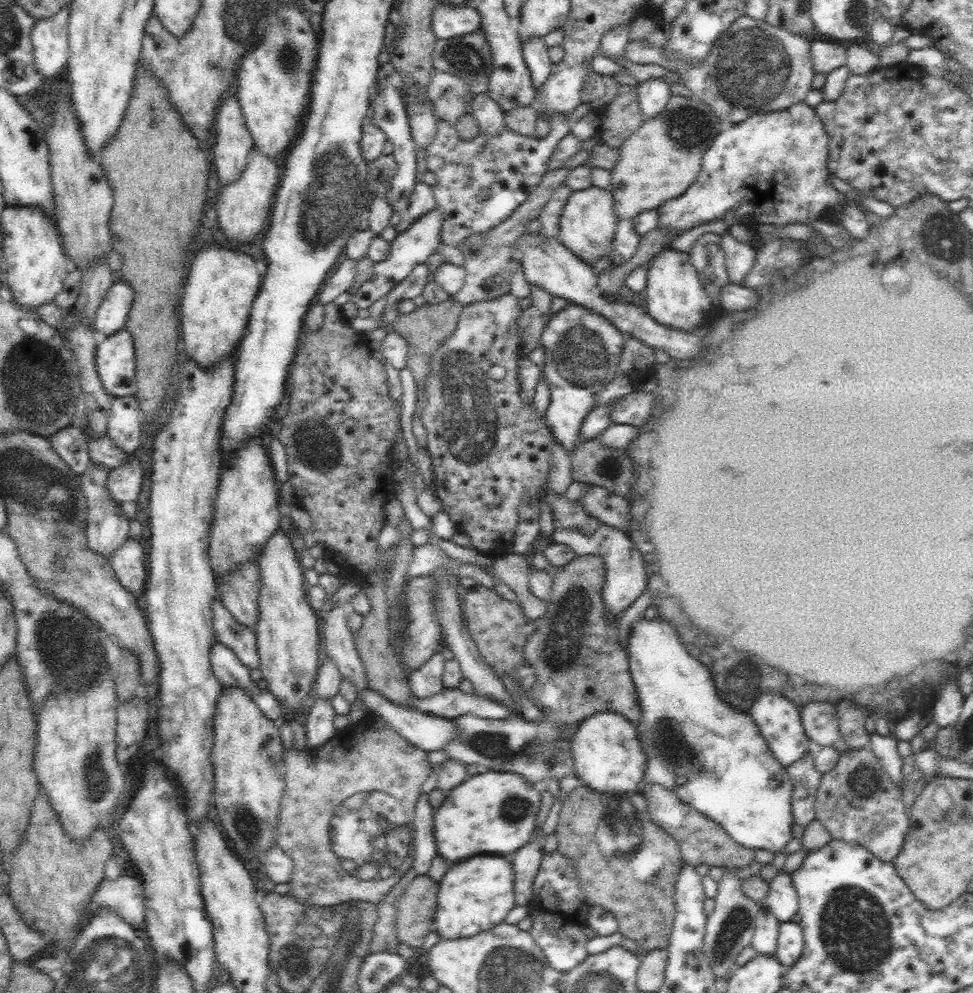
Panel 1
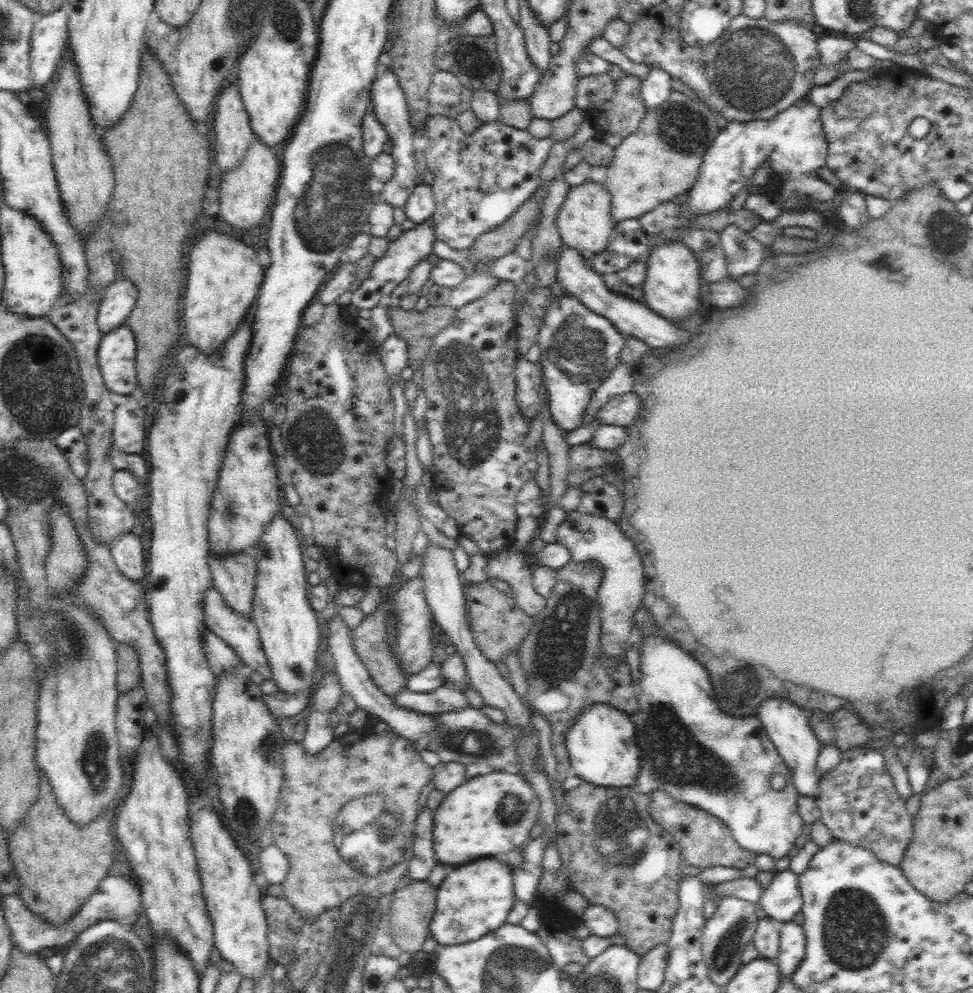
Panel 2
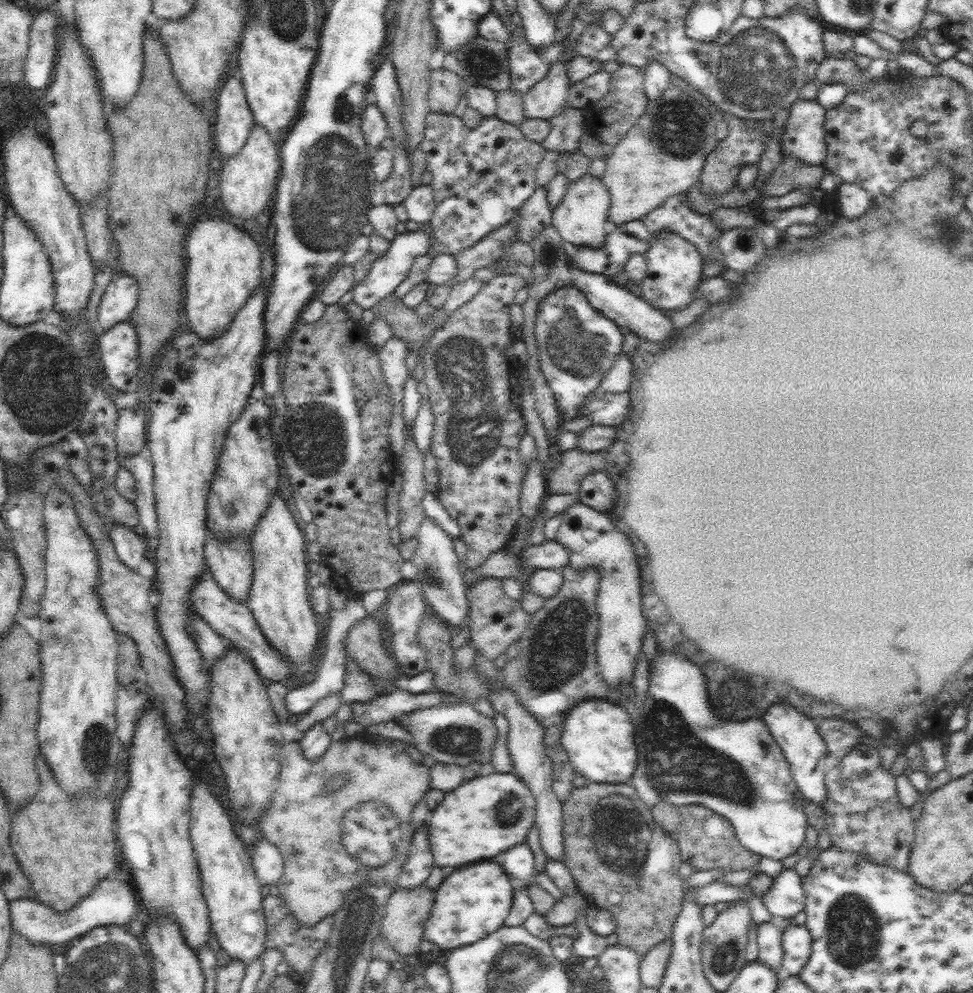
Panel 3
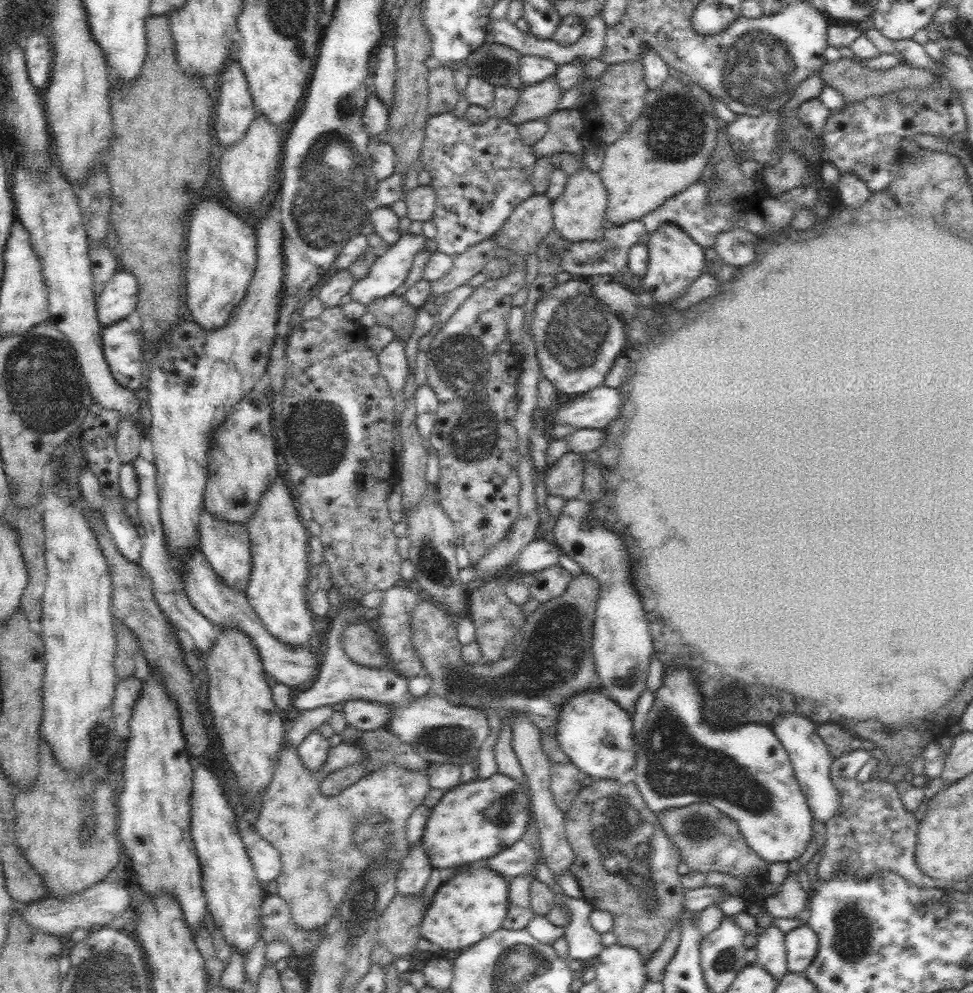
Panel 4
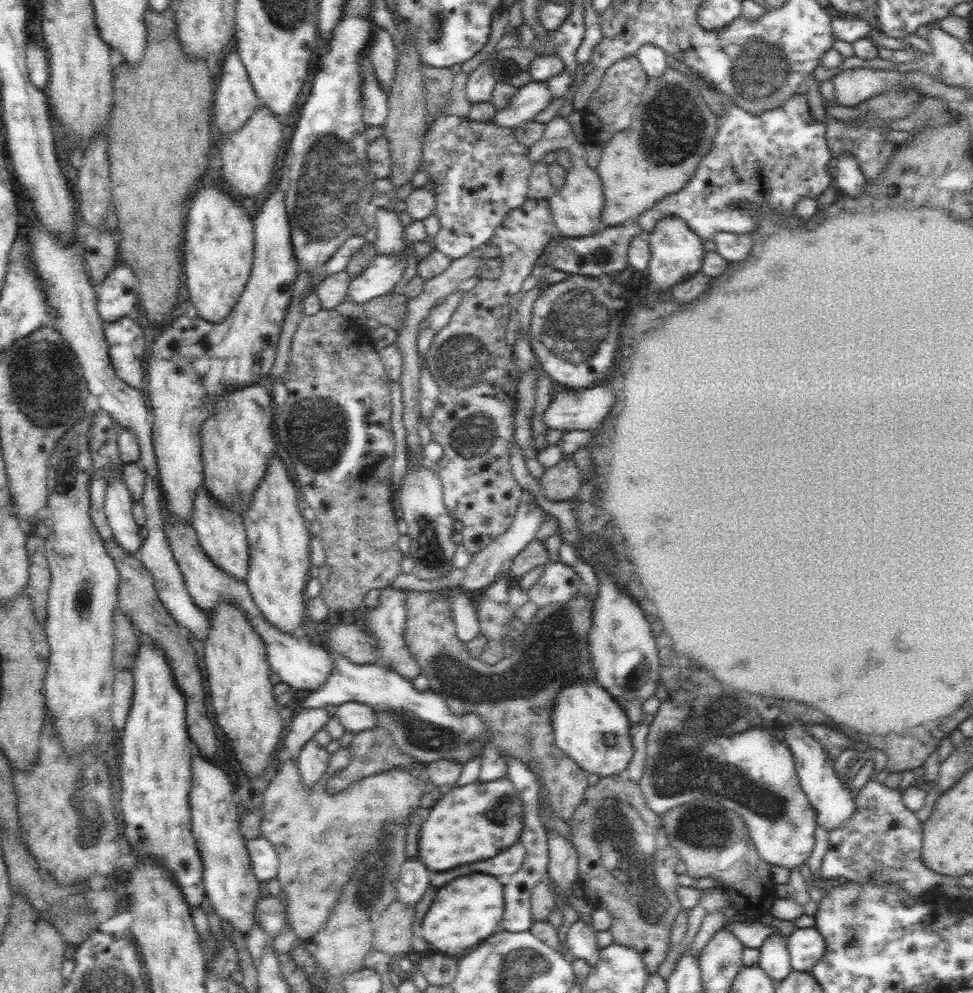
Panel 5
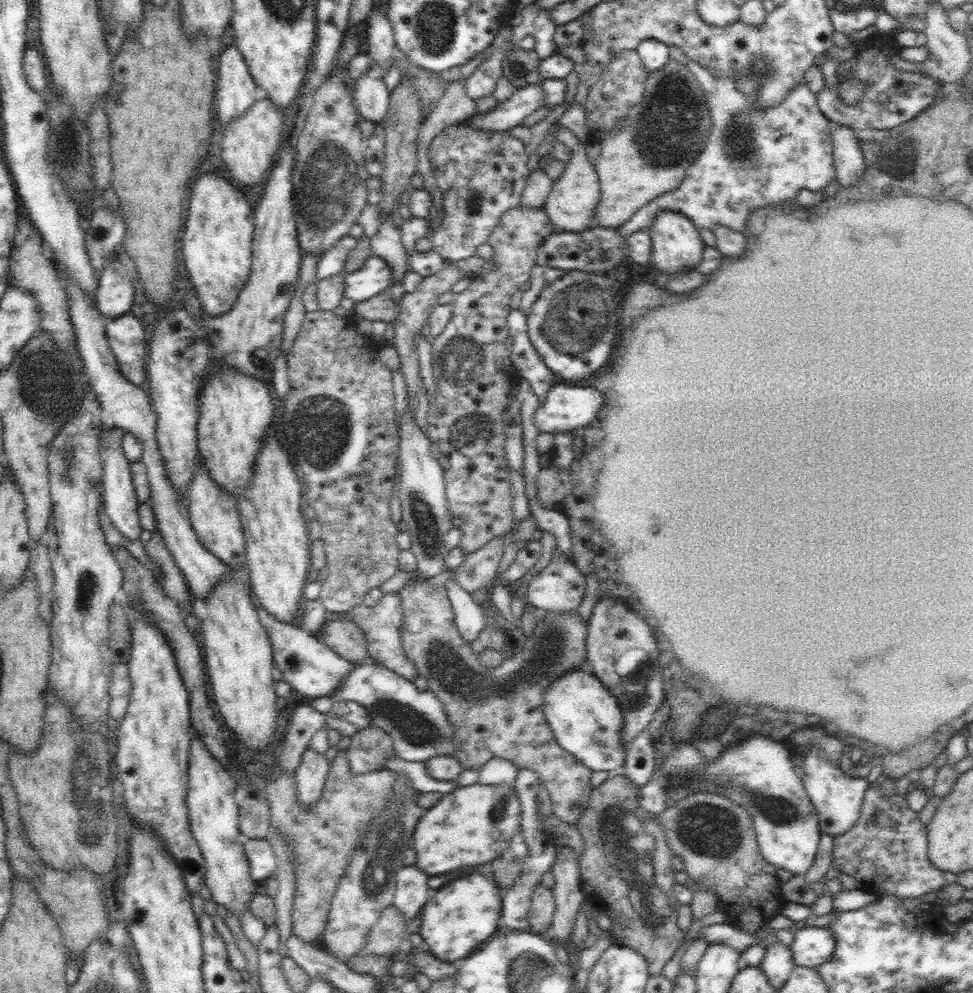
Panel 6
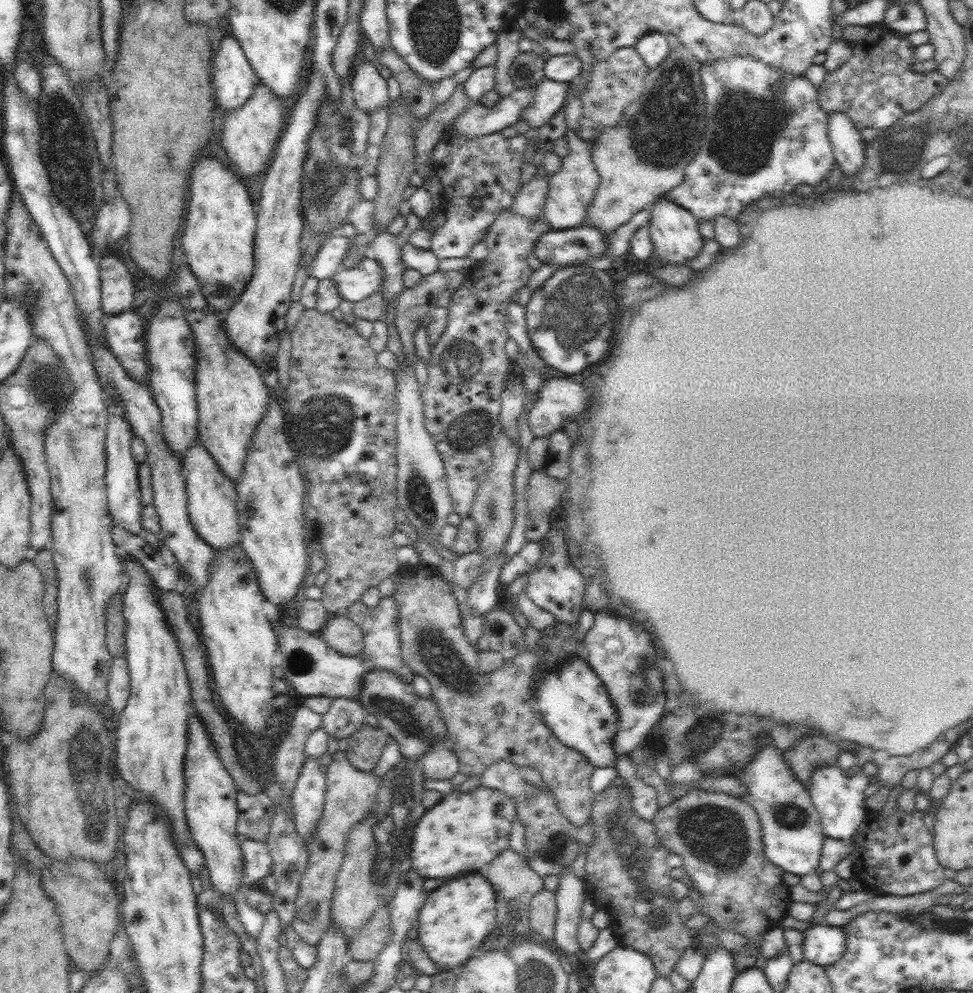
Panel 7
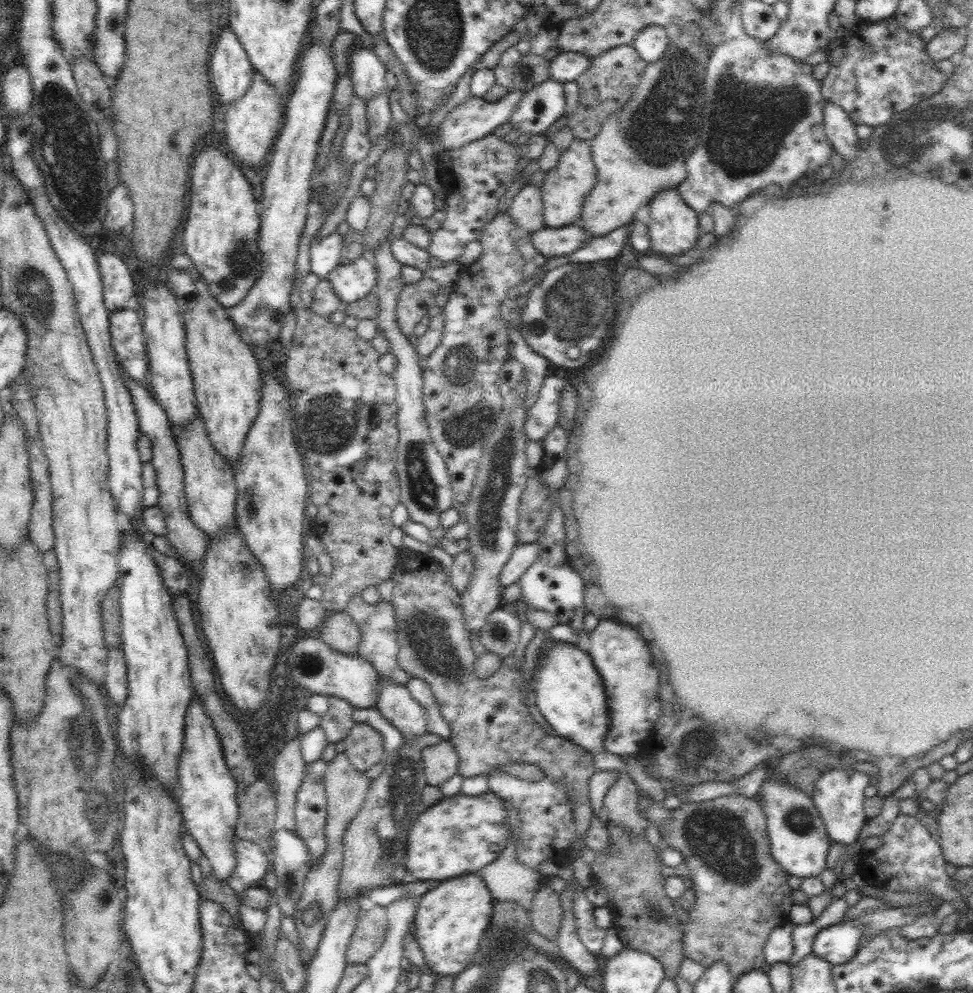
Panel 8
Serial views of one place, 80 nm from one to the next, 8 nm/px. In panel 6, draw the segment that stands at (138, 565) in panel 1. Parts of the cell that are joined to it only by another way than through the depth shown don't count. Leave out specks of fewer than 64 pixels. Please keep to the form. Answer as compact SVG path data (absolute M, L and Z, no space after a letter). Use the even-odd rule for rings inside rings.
M115 425L109 428L111 437L109 444L104 448L101 453L101 461L103 462L103 505L105 513L110 518L114 527L126 537L126 541L138 541L142 533L140 518L138 511L141 510L142 505L137 501L136 491L131 479L130 462L125 457L122 450L122 435L123 432Z

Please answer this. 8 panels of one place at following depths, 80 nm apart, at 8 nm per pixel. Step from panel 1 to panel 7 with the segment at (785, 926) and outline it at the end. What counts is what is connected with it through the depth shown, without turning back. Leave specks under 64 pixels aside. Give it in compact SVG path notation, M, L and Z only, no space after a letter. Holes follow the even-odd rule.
M812 925L803 933L803 958L808 962L827 966L842 958L847 939L842 925Z

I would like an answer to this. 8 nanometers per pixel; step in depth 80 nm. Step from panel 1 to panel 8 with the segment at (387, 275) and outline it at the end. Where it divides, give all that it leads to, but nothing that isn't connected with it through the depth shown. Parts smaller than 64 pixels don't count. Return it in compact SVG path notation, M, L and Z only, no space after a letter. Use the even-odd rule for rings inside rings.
M358 251L354 258L355 261L349 265L339 264L328 278L343 304L364 298L377 286L378 273L373 259Z

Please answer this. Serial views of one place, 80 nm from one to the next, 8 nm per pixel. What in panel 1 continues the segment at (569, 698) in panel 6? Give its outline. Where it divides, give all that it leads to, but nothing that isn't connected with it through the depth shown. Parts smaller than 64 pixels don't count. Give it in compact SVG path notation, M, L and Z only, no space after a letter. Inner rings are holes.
M607 710L582 719L573 731L571 749L575 760L573 774L596 792L629 794L645 780L647 758L637 727L617 712Z

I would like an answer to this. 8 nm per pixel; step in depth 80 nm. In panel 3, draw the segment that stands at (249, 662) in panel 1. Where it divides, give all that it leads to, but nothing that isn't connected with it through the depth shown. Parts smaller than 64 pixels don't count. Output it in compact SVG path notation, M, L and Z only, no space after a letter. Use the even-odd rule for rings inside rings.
M208 568L204 569L205 573L201 574L196 587L190 593L190 602L193 604L193 610L200 615L220 636L227 638L233 646L243 650L248 655L248 659L254 663L256 673L260 677L268 680L282 681L289 680L292 672L292 665L282 661L280 652L278 652L269 642L267 642L260 625L253 617L252 611L247 603L240 603L226 595L218 583L214 581L212 573Z

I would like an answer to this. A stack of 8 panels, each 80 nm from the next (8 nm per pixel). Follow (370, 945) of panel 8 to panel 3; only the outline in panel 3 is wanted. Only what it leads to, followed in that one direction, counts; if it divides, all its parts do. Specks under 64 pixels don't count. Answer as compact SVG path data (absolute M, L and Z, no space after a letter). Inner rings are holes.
M425 884L411 889L396 888L392 891L385 906L380 935L388 940L388 946L394 947L401 956L416 953L424 939L425 922L430 918L435 901L435 891Z

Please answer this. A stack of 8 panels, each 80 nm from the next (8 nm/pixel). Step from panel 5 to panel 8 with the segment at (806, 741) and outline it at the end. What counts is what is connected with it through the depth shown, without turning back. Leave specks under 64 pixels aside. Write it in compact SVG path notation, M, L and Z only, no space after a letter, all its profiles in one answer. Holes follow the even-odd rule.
M834 767L820 775L817 784L814 785L813 802L823 818L825 829L832 841L843 845L857 842L858 835L862 835L864 823L867 821L864 815L864 790L868 788L868 780L862 772L850 774L847 769Z

